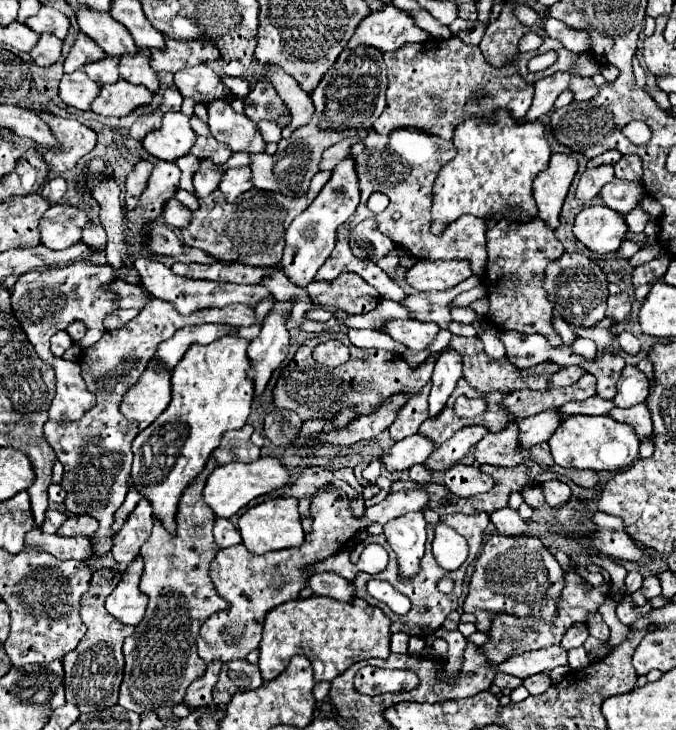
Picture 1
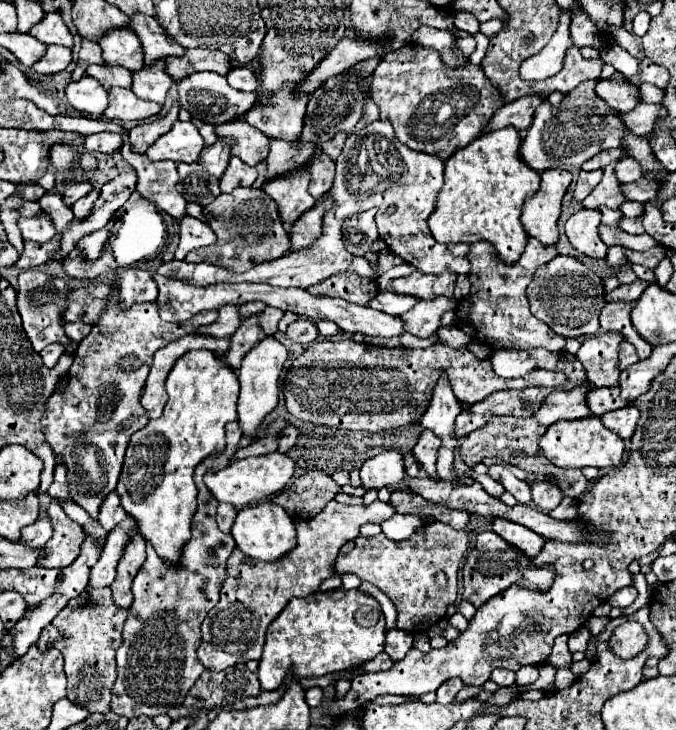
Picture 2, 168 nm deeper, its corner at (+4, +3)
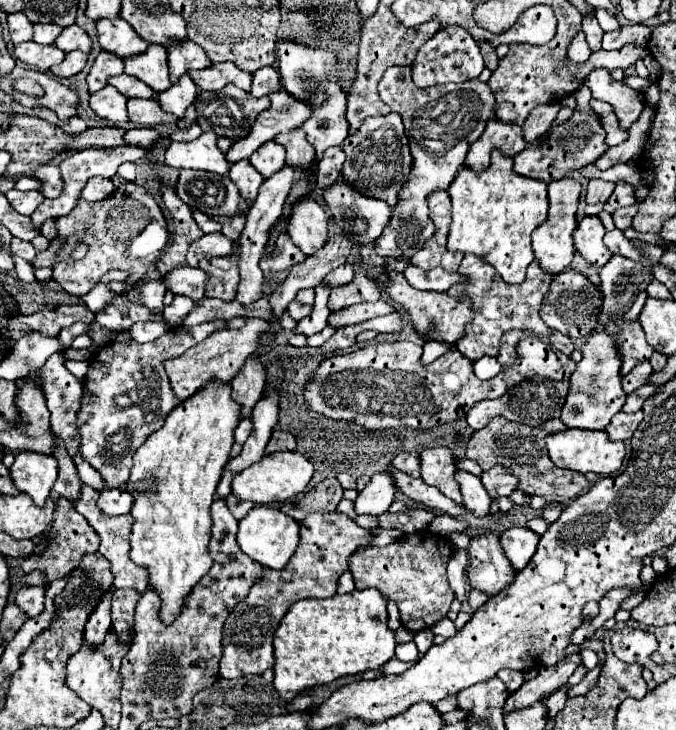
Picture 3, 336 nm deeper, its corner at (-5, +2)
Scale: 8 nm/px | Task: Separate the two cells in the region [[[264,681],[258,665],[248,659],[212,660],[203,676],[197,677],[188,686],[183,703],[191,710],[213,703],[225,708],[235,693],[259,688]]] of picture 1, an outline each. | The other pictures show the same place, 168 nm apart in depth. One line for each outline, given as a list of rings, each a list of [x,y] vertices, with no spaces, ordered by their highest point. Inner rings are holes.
[[[248,659],[227,661],[213,689],[213,703],[225,708],[235,693],[259,688],[264,681],[258,665],[250,663]]]
[[[212,660],[203,676],[197,677],[188,686],[183,703],[191,710],[213,705],[213,689],[220,677],[225,661]]]

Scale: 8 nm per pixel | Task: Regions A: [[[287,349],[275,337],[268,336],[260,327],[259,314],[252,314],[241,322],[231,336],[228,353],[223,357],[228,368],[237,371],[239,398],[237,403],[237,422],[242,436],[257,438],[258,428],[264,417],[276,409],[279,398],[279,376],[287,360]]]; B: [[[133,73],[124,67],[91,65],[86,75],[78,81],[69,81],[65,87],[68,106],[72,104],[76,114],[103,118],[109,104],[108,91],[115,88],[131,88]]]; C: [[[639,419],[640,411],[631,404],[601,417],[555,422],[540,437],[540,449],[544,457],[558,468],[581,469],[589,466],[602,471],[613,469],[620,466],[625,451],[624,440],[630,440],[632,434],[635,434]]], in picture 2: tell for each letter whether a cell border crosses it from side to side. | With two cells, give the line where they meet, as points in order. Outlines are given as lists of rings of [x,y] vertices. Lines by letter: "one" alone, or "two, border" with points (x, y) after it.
A: two, border (266, 334), (242, 358), (240, 367), (236, 370)
B: two, border (86, 75), (93, 77), (107, 91)
C: two, border (601, 417), (601, 423), (623, 440)

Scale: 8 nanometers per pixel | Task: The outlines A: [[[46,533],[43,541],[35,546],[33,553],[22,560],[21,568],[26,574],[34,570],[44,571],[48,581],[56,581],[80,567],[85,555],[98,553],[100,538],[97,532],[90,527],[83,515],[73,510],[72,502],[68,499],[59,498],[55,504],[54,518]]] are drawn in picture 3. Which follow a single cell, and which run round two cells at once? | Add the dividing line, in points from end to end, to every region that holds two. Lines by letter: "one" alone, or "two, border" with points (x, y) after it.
A: one

